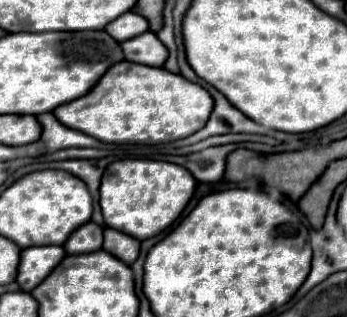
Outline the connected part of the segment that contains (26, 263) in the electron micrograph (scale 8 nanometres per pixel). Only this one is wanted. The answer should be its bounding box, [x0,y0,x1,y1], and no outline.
[16,246,64,292]

